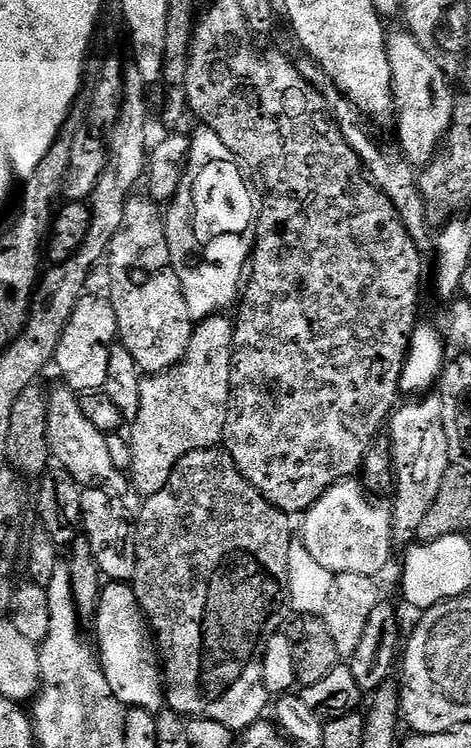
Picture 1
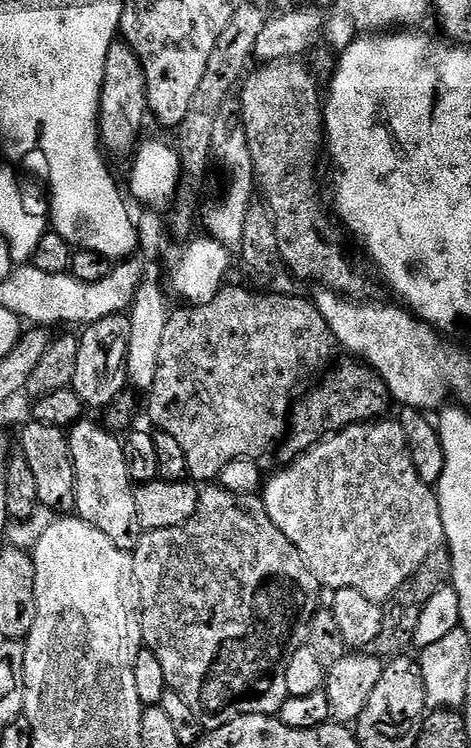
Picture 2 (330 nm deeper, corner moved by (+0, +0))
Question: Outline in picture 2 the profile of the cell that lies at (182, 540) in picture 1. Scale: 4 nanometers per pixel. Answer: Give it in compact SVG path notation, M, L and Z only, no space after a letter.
M208 486L199 493L197 508L194 514L186 522L178 526L170 526L169 529L154 529L145 531L141 535L135 552L132 553L134 562L134 574L136 584L140 587L140 625L144 631L146 648L152 651L158 658L159 665L165 674L167 687L179 694L204 730L221 728L234 716L276 716L281 706L289 698L286 686L286 666L298 649L305 647L308 638L310 618L318 610L316 604L320 600L322 585L316 576L308 568L304 555L270 522L270 518L264 509L264 501L259 495L244 495L234 493L221 486Z

